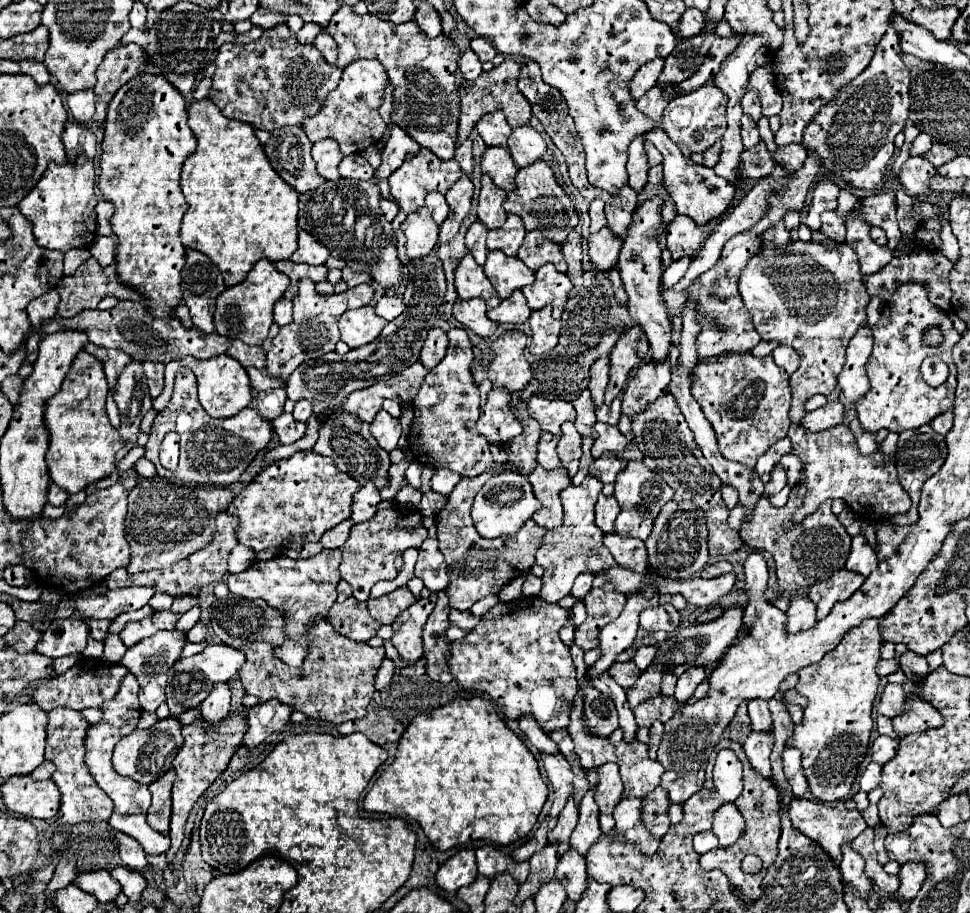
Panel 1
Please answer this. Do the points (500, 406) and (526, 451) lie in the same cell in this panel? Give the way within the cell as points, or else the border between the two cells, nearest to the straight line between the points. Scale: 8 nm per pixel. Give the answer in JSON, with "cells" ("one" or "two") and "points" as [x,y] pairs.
{"cells":"two","points":[[503,446],[512,438],[519,436],[523,430],[522,423],[518,420],[518,418],[516,418],[515,412],[512,410],[512,393]]}

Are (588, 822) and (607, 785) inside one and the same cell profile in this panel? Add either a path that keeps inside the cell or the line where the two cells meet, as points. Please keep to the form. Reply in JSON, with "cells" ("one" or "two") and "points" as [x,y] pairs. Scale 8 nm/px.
{"cells":"two","points":[[596,769],[597,784],[595,787],[594,800],[596,801],[596,804],[599,808],[599,823],[603,833]]}

